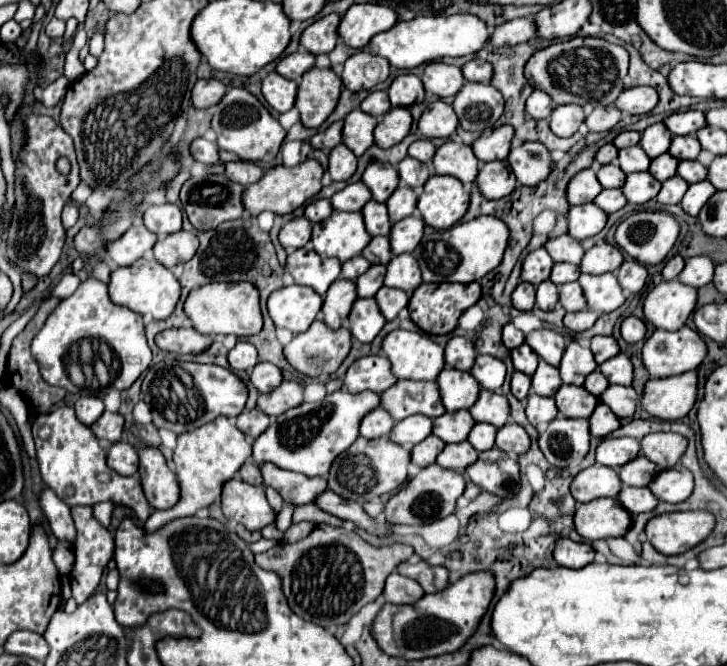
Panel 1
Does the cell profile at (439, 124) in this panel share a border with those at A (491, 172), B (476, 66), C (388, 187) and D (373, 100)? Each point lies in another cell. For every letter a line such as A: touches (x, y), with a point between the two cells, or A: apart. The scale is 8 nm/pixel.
A: apart
B: apart
C: apart
D: apart

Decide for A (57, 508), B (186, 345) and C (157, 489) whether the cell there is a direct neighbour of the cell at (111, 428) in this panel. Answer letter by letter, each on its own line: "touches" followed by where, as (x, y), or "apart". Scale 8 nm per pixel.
A: apart
B: apart
C: apart

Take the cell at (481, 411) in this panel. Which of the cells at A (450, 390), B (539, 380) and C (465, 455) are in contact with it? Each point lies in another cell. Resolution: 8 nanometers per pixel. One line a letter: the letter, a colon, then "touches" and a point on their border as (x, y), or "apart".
A: touches (476, 399)
B: apart
C: apart

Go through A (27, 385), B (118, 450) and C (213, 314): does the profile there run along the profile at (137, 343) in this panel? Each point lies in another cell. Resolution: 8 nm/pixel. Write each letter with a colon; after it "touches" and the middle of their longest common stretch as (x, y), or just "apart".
A: touches (37, 362)
B: apart
C: apart

